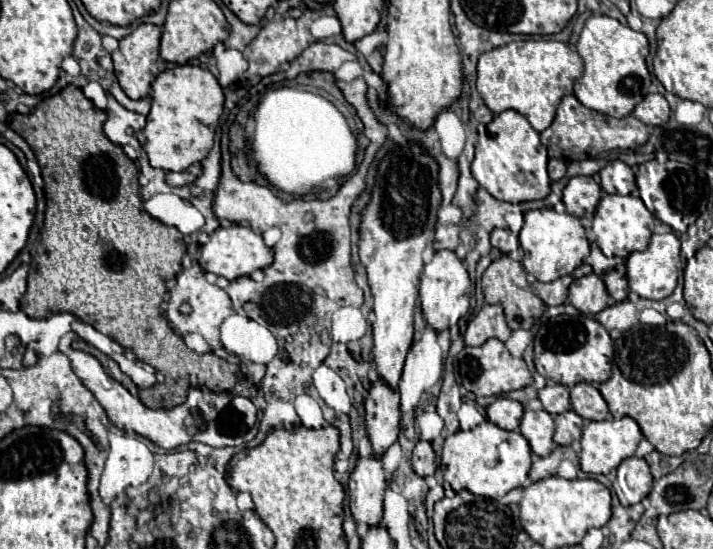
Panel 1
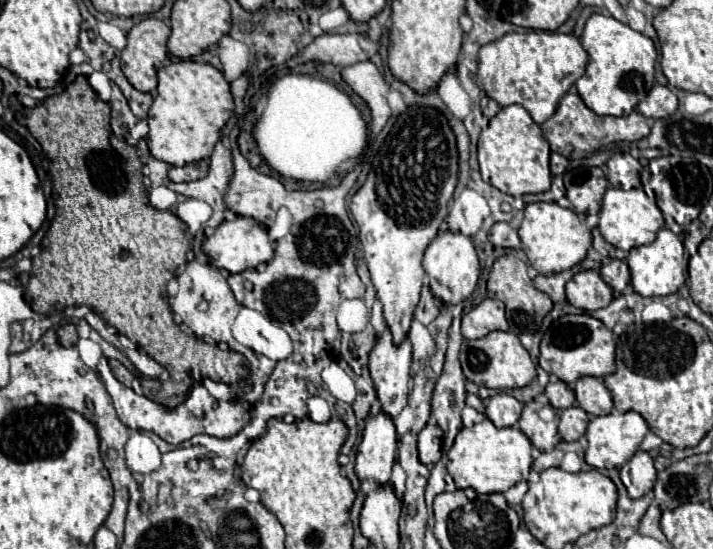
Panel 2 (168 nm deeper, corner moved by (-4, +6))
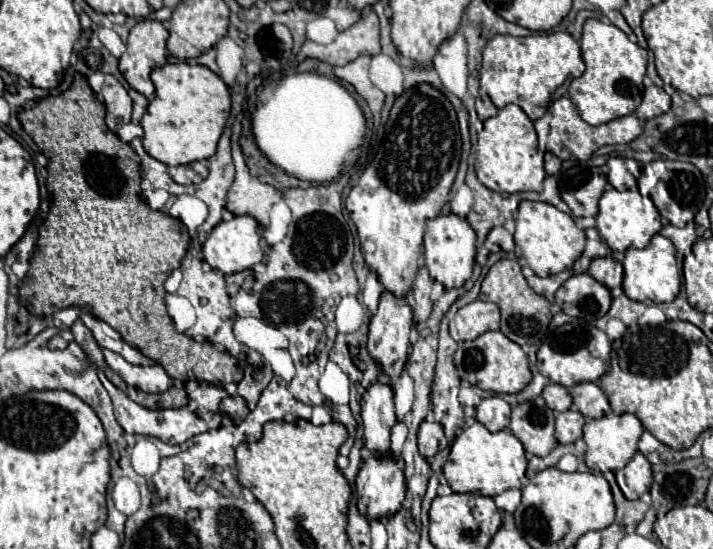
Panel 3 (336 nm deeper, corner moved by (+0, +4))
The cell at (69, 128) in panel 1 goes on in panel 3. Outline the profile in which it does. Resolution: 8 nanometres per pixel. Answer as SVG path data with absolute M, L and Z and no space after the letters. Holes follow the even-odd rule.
M82 74L74 76L72 86L64 94L46 96L30 110L18 112L18 120L22 122L24 130L48 158L46 186L51 195L49 212L38 228L36 252L30 260L30 270L22 280L22 300L30 306L28 310L32 314L50 314L52 306L56 310L68 306L88 308L94 316L118 330L122 340L144 352L144 356L162 364L170 378L181 378L182 381L195 379L220 385L239 383L244 372L236 358L218 350L209 341L194 342L190 336L174 328L174 322L166 312L164 280L172 270L180 268L180 262L188 250L190 236L186 226L182 230L180 220L164 212L150 210L150 206L142 200L142 178L138 172L140 160L126 142L110 132L104 122L104 114L104 104L96 98Z

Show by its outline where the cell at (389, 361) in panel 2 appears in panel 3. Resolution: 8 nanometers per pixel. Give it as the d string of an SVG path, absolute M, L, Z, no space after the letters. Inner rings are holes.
M384 290L380 296L380 304L376 314L370 318L370 334L368 334L368 352L370 356L382 366L382 370L392 378L400 374L408 358L408 344L410 344L410 330L412 330L412 308L406 296L394 296L392 292Z

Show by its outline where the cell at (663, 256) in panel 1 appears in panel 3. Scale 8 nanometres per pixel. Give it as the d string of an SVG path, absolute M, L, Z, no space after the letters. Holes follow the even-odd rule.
M656 234L652 242L642 250L630 248L624 254L622 264L624 264L622 288L630 300L636 300L636 302L650 300L654 304L660 304L660 302L672 302L678 296L682 277L676 261L676 250L674 250L674 244L662 234Z

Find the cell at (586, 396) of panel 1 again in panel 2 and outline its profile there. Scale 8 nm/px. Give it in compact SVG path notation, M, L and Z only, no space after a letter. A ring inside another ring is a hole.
M580 378L574 386L576 400L592 416L606 416L612 410L612 396L600 378Z

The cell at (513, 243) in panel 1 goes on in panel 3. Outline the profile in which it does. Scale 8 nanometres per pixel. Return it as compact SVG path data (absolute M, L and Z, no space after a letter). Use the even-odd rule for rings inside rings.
M502 226L500 228L492 228L484 246L490 252L514 252L514 238L510 232L506 232Z

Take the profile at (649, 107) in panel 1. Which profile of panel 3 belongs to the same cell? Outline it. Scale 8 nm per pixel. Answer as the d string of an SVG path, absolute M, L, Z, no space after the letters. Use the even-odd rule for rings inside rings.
M646 86L644 90L644 98L642 98L642 104L638 106L636 110L636 116L646 122L650 118L656 118L656 116L662 116L670 110L670 96L658 88L658 86Z

